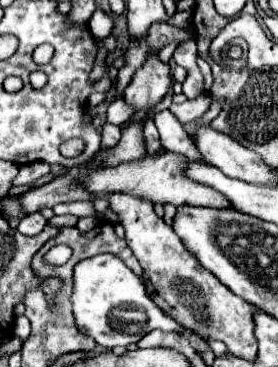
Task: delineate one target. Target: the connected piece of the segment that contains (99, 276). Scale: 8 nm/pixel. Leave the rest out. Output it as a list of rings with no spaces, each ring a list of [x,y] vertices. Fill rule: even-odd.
[[[99,254],[75,266],[75,288],[71,302],[77,328],[105,348],[113,348],[117,344],[135,344],[155,328],[165,332],[181,330],[181,326],[173,322],[173,318],[163,314],[155,306],[155,302],[151,302],[139,276],[133,274],[113,254]]]

